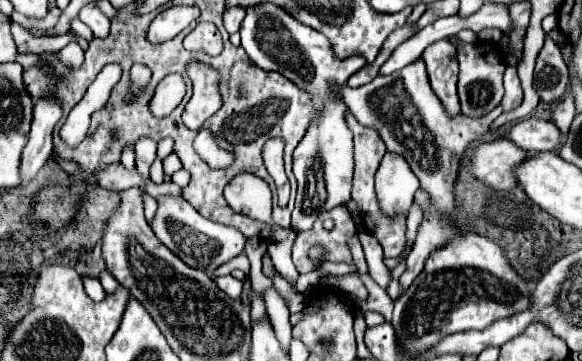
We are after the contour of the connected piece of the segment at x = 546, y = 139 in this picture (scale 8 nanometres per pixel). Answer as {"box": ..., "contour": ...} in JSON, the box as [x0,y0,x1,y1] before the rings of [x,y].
{"box":[508,119,564,153],"contour":[[[524,119],[510,127],[508,139],[530,153],[540,153],[558,149],[562,145],[564,135],[560,135],[560,131],[556,129],[556,125],[552,125],[552,121]]]}

